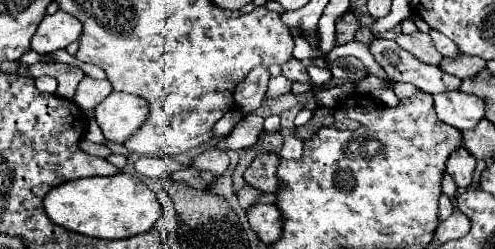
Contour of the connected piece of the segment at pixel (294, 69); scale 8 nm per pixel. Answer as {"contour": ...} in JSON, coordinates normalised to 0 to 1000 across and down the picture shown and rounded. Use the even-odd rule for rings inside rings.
{"contour":[[[590,237],[590,245],[574,253],[574,261],[570,261],[570,301],[582,309],[582,317],[590,317],[590,325],[606,325],[606,333],[626,325],[614,261],[610,261],[602,237]]]}

